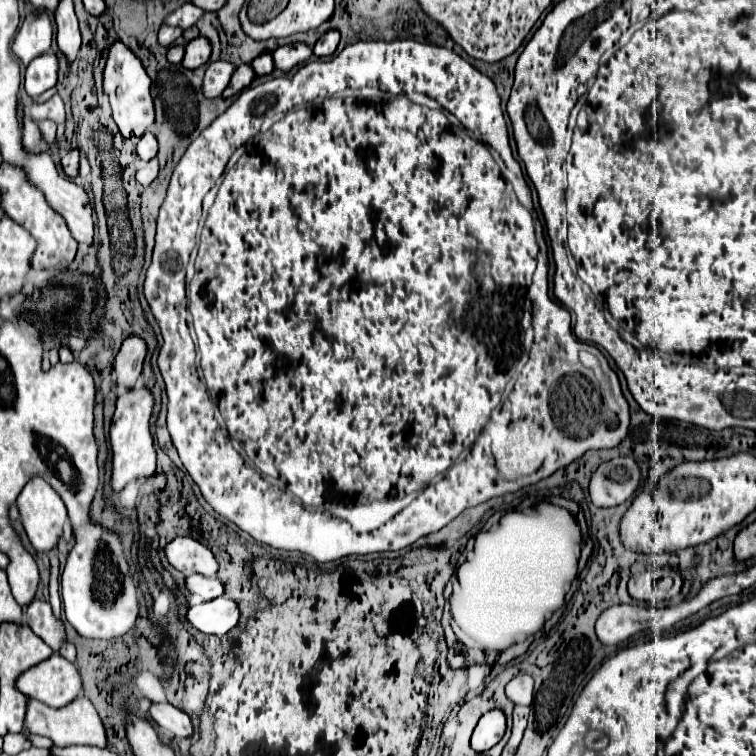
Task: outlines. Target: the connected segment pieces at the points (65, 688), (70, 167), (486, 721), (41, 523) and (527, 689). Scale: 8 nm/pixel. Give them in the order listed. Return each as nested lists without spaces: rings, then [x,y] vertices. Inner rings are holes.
[[[52,655],[50,659],[22,673],[16,681],[16,687],[28,697],[60,709],[80,697],[82,677],[74,663],[60,655]]]
[[[72,149],[62,157],[62,169],[70,179],[78,177],[78,169],[80,169],[80,151],[78,149]]]
[[[492,709],[488,713],[484,713],[472,733],[470,745],[476,751],[488,751],[492,749],[506,731],[506,715],[502,709]]]
[[[32,477],[22,489],[16,505],[34,549],[38,553],[52,551],[62,537],[64,523],[68,521],[60,495],[42,477]]]
[[[518,675],[506,685],[506,695],[516,705],[530,705],[534,697],[534,681],[530,675]]]

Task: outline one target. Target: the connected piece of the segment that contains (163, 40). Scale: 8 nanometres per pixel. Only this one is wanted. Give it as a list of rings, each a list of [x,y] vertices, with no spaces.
[[[162,25],[160,27],[160,33],[158,33],[158,41],[160,45],[172,45],[178,37],[182,37],[182,29],[176,29],[176,27],[170,27],[170,25]]]

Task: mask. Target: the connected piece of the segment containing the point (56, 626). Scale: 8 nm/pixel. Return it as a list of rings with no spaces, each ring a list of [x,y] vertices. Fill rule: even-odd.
[[[35,600],[26,607],[26,619],[30,629],[42,637],[54,651],[58,651],[60,643],[62,643],[62,635],[64,629],[62,625],[54,619],[52,615],[52,607],[50,603],[45,600]]]

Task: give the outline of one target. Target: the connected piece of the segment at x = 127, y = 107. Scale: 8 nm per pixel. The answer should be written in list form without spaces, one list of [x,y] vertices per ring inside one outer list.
[[[116,41],[110,47],[110,57],[106,61],[106,69],[104,69],[104,89],[110,97],[110,105],[112,105],[112,113],[114,113],[114,121],[120,129],[120,133],[130,139],[136,137],[140,139],[150,125],[154,125],[154,99],[152,99],[152,79],[148,77],[142,61],[120,41]]]

